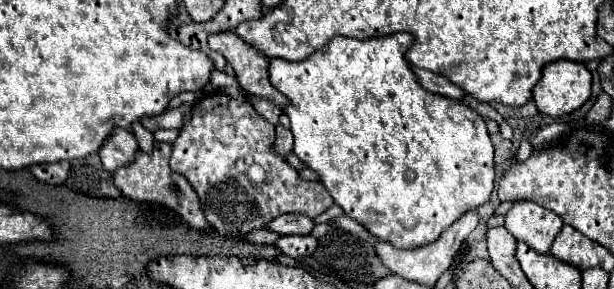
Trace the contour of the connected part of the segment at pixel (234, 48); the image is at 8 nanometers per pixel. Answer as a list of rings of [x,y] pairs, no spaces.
[[[233,31],[209,37],[209,47],[213,51],[219,51],[227,59],[227,63],[235,69],[235,77],[243,91],[267,99],[279,109],[285,109],[289,105],[287,97],[275,91],[275,87],[269,83],[269,73],[267,73],[269,57],[245,45]]]

